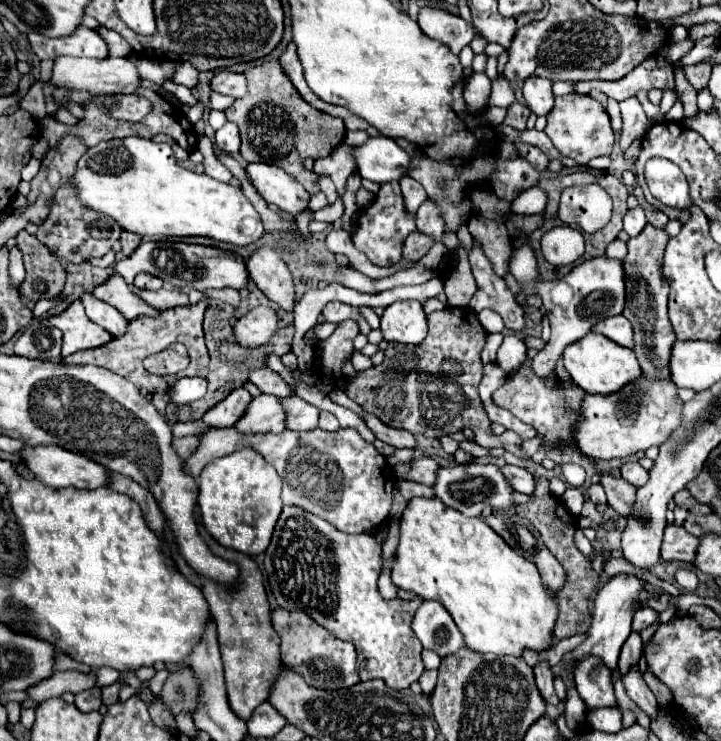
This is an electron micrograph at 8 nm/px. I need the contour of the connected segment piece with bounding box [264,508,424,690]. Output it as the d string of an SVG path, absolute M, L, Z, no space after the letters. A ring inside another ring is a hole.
M284 508L276 528L272 542L266 550L264 570L268 576L268 586L280 608L306 612L320 626L336 634L338 638L352 642L358 652L358 668L362 680L382 678L390 688L404 690L412 682L420 678L424 672L424 664L420 658L422 644L412 634L412 616L416 608L424 602L420 596L414 600L384 600L378 592L378 576L382 570L382 546L370 534L344 534L338 532L326 520L304 512L302 508Z

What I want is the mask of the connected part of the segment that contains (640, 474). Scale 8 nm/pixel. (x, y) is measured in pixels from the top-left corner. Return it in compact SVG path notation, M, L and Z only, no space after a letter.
M628 460L622 466L622 478L634 486L644 486L648 482L648 470L644 470L638 460Z

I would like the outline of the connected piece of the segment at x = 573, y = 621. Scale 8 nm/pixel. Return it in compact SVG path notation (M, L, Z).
M536 476L536 492L530 496L530 502L516 506L516 514L528 518L542 534L542 542L548 546L548 550L558 558L558 562L566 570L566 586L560 588L558 592L558 606L560 606L560 616L556 620L554 634L556 638L568 638L574 634L584 634L588 632L590 626L590 612L588 612L588 598L590 594L598 588L600 576L594 572L590 560L582 556L582 552L574 546L574 532L576 532L576 516L564 508L564 502L554 498L548 490L548 480L542 476Z

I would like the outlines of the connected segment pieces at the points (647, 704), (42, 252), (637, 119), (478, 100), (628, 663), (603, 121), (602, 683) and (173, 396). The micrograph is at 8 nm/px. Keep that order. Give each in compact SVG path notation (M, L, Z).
M634 666L622 680L624 680L628 696L636 702L636 706L642 712L646 712L646 716L650 720L656 720L656 716L658 716L658 702L656 702L654 694L650 692L650 688L646 686L642 674L638 672L638 666Z
M22 230L16 236L16 244L24 254L26 278L20 284L20 294L26 300L42 300L42 298L56 298L66 282L66 272L62 264L40 244L34 236Z
M628 98L620 102L620 110L622 110L622 120L624 120L622 134L620 134L620 148L622 152L626 152L636 138L642 138L644 132L648 132L650 122L636 98Z
M474 72L466 80L466 88L464 88L464 100L472 108L472 114L474 114L474 110L478 114L478 108L480 108L480 112L484 110L484 106L488 102L488 96L490 96L490 78L486 74Z
M632 632L628 636L628 640L624 642L622 650L620 650L620 660L618 660L618 670L620 674L628 672L628 668L632 668L632 664L638 664L640 662L640 656L642 656L642 638L638 632Z
M556 96L556 104L548 114L546 136L552 140L554 148L576 162L588 162L596 156L608 156L614 146L614 132L610 128L610 118L606 110L590 96Z
M588 656L586 660L580 660L574 670L574 680L576 680L576 690L580 698L586 702L588 710L596 708L614 708L618 706L614 688L612 688L612 676L610 670L604 668L602 664L594 664L588 670L588 662L600 662L594 656Z
M180 378L170 392L170 400L174 404L192 404L206 394L206 380L204 378Z

